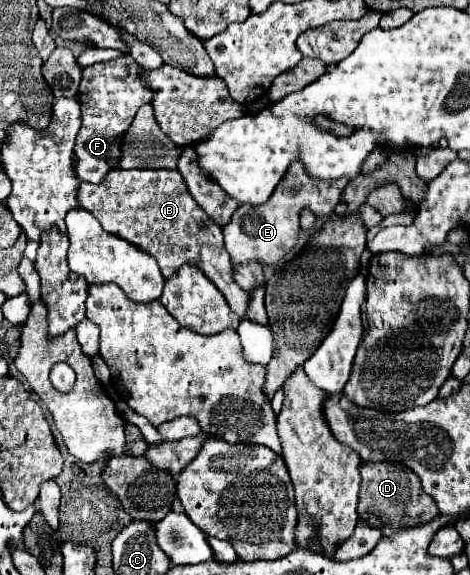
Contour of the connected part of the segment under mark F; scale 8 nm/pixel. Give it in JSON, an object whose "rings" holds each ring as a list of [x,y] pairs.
{"rings":[[[123,55],[119,59],[111,59],[105,63],[95,63],[83,69],[83,79],[79,87],[79,103],[83,125],[77,133],[75,157],[77,157],[77,175],[81,181],[99,185],[107,171],[119,167],[121,159],[121,143],[127,133],[137,109],[145,103],[153,101],[151,87],[141,79],[143,67],[135,63],[131,55]]]}

